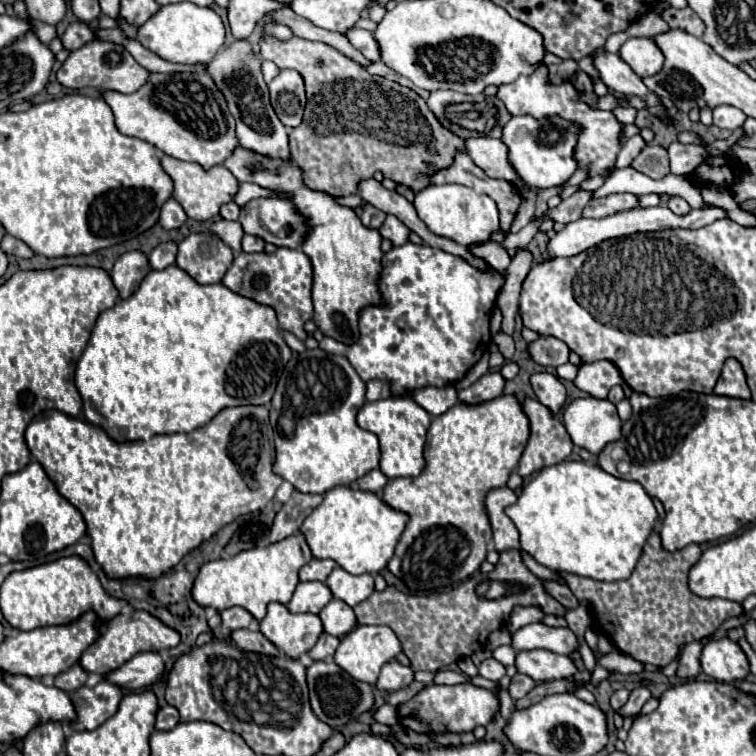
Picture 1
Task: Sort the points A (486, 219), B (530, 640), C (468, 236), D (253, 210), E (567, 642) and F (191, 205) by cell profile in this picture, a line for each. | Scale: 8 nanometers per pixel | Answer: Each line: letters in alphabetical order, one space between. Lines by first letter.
A C
B E
D
F

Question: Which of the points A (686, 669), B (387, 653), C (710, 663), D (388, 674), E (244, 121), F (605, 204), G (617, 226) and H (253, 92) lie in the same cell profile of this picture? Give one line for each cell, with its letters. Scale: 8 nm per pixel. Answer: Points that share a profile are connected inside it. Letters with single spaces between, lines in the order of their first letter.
A
B
C
D
E H
F
G

